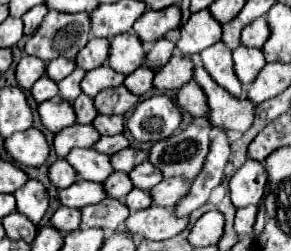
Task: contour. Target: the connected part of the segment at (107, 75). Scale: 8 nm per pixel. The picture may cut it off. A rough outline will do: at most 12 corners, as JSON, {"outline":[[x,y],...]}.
{"outline":[[108,64],[86,72],[80,88],[94,98],[102,88],[124,82],[124,74]]}

